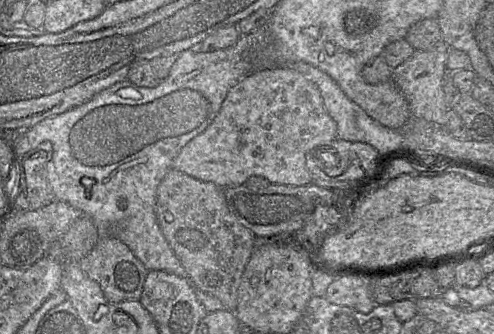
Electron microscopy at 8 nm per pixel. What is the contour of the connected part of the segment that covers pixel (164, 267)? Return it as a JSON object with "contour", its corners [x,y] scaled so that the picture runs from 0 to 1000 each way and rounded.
{"contour":[[[512,99],[486,105],[472,138],[431,156],[374,150],[358,165],[340,231],[316,260],[279,260],[255,237],[206,269],[174,308],[49,392],[63,449],[85,428],[103,431],[105,473],[95,488],[95,518],[109,596],[182,650],[200,683],[200,716],[225,707],[249,725],[296,808],[334,811],[372,835],[417,937],[457,922],[443,895],[393,850],[334,719],[314,641],[316,575],[366,446],[431,365],[464,269],[516,216],[502,183],[512,114]]]}

